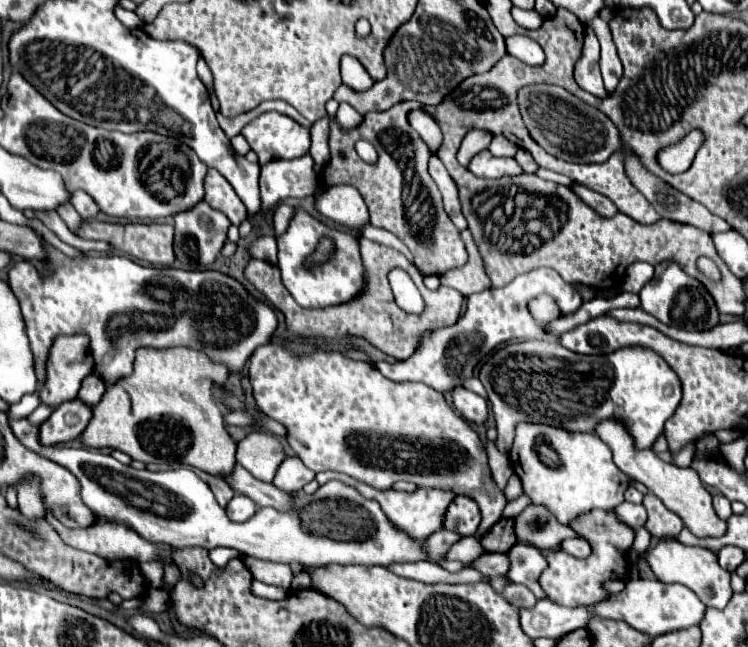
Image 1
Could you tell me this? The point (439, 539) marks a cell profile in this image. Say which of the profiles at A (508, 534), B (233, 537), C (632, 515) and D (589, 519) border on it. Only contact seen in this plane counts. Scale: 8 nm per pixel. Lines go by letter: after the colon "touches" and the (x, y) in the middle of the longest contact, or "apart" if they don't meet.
A: apart
B: touches (425, 549)
C: apart
D: apart

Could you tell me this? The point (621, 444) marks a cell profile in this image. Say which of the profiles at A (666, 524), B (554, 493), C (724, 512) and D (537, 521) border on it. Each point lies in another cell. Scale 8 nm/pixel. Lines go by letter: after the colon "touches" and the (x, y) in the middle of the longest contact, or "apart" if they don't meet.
A: touches (668, 507)
B: touches (612, 455)
C: touches (716, 511)
D: apart

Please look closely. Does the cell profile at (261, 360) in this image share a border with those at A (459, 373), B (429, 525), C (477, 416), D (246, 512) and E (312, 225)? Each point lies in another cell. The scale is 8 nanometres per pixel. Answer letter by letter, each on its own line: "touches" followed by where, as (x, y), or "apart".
A: touches (407, 381)
B: touches (355, 479)
C: touches (460, 414)
D: apart
E: apart

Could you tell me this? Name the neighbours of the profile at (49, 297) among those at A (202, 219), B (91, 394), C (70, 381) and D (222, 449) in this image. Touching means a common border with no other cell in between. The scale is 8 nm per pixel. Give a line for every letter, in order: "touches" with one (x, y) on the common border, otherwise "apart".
A: touches (198, 269)
B: touches (101, 376)
C: touches (68, 334)
D: touches (176, 346)

